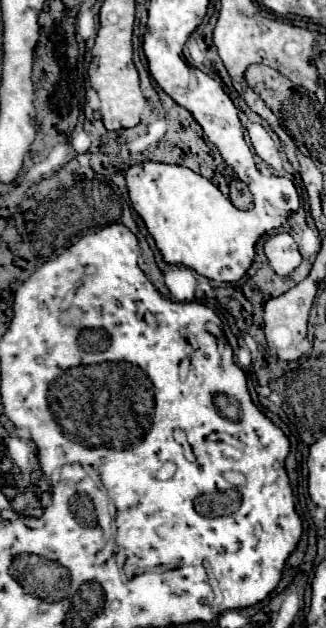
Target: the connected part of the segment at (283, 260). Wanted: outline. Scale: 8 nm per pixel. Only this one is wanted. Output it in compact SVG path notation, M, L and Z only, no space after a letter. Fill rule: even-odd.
M278 233L272 235L266 243L264 243L264 253L268 257L270 267L286 277L290 275L302 261L302 255L298 251L298 245L294 243L294 239L288 233Z

